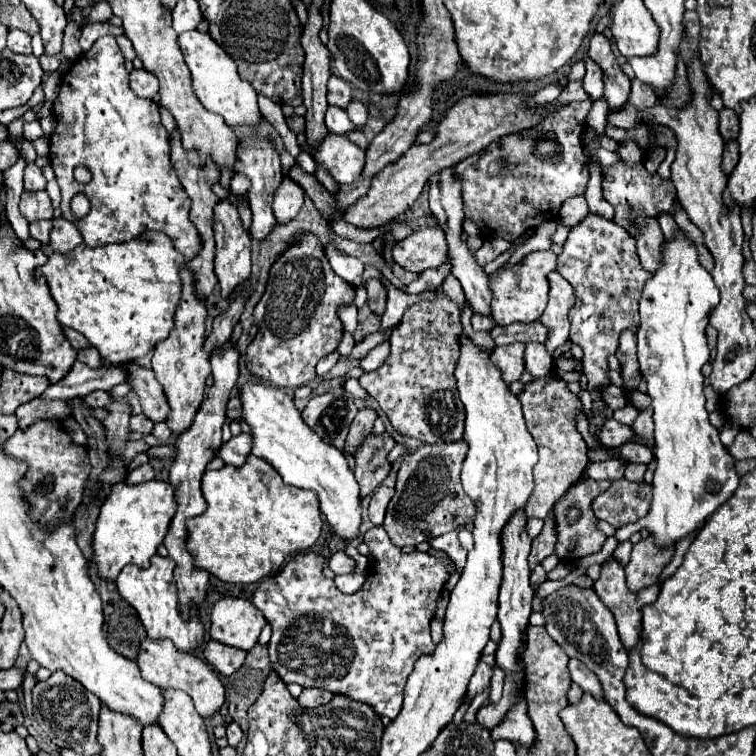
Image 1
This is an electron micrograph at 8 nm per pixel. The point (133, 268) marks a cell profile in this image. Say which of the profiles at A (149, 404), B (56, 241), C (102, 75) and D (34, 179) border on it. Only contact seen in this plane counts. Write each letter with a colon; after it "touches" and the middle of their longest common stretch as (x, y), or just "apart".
A: touches (117, 362)
B: touches (66, 252)
C: touches (138, 236)
D: apart

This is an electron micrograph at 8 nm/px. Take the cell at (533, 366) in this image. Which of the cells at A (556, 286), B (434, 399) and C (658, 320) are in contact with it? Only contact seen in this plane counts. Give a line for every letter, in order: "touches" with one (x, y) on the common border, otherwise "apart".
A: touches (546, 350)
B: apart
C: apart

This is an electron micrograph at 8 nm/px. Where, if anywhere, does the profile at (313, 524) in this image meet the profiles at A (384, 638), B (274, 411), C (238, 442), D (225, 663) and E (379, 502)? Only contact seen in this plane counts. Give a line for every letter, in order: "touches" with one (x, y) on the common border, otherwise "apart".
A: touches (283, 565)
B: touches (291, 484)
C: touches (242, 464)
D: apart
E: apart

